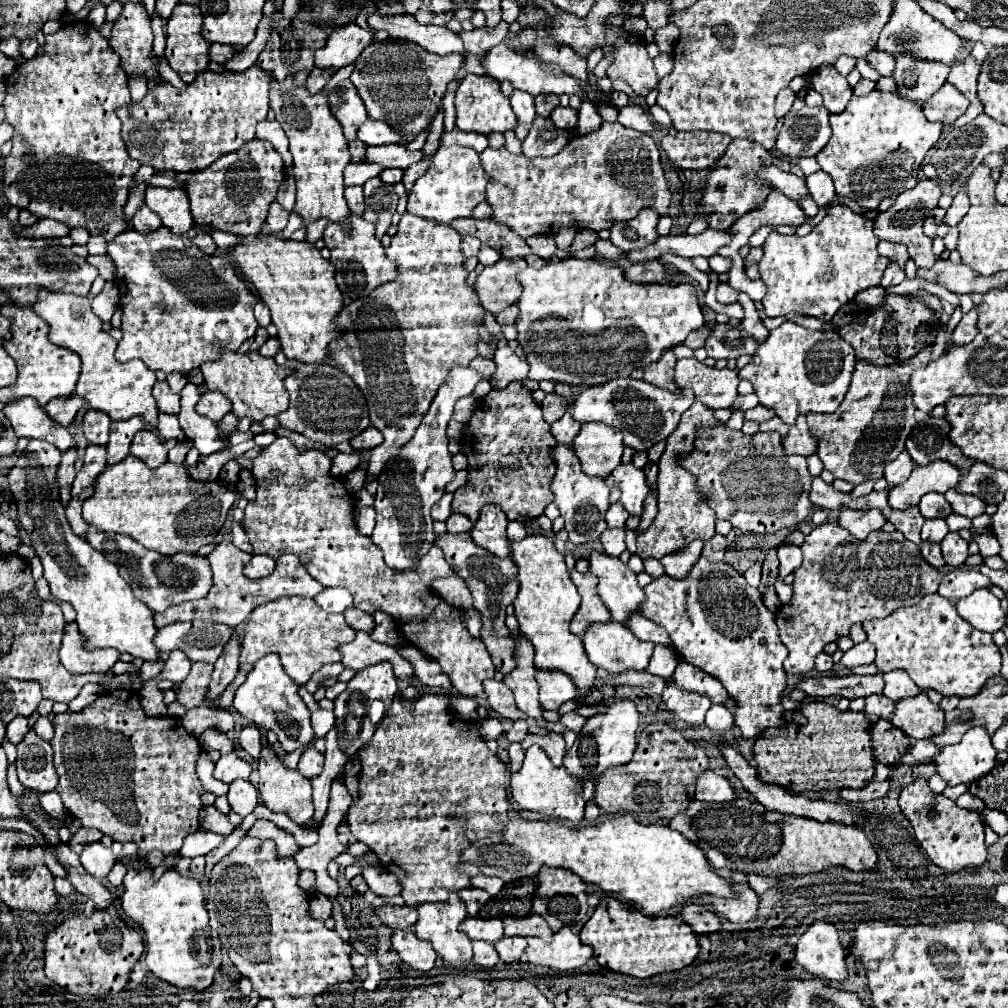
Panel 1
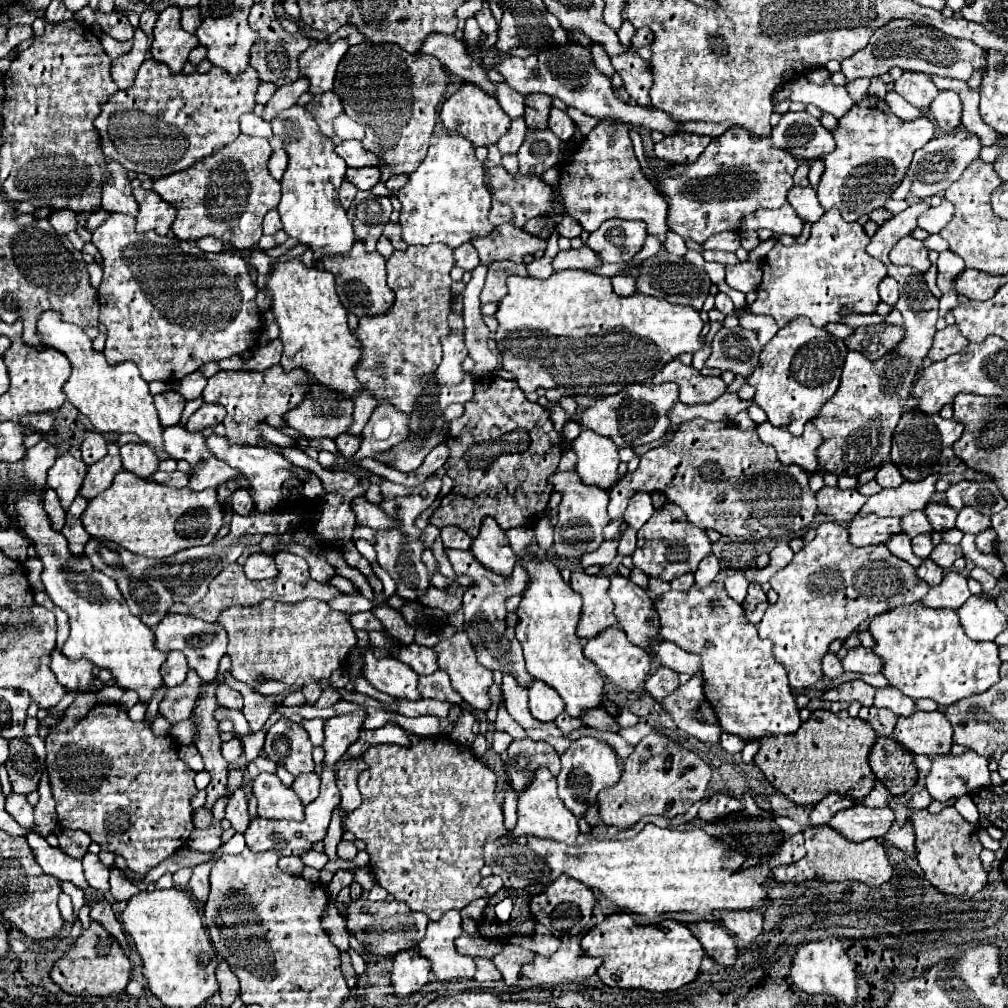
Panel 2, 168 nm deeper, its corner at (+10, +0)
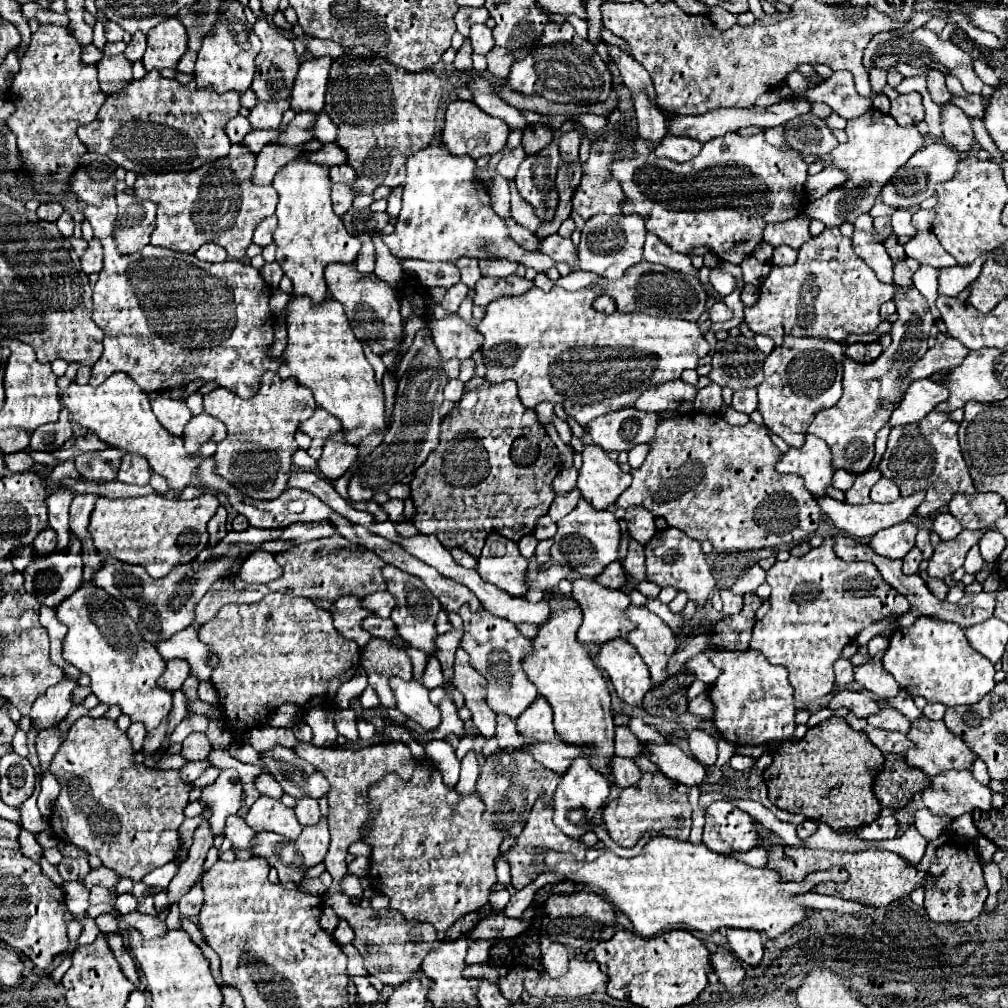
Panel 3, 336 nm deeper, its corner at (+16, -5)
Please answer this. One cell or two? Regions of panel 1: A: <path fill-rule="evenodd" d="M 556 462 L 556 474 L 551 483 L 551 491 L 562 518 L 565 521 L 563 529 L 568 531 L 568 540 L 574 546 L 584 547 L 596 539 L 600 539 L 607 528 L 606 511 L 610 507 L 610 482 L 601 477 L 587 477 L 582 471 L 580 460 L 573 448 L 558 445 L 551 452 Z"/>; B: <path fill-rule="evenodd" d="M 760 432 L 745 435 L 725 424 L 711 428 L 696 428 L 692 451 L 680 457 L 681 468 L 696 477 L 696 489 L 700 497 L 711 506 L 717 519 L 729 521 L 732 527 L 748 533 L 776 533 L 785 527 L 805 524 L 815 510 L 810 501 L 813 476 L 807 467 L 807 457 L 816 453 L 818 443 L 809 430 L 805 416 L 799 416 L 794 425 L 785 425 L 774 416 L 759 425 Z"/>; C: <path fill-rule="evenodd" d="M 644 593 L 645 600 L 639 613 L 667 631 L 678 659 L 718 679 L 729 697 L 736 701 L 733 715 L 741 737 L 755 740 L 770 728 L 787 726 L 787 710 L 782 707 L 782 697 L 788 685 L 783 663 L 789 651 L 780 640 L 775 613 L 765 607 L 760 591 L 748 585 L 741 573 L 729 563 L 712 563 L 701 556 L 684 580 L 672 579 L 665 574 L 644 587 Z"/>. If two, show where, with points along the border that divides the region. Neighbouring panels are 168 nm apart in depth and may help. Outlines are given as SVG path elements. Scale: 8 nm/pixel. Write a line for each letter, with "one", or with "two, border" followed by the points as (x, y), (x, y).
A: one
B: two, border (760, 432), (776, 431), (781, 440), (783, 450), (787, 454), (800, 454), (806, 458)
C: one

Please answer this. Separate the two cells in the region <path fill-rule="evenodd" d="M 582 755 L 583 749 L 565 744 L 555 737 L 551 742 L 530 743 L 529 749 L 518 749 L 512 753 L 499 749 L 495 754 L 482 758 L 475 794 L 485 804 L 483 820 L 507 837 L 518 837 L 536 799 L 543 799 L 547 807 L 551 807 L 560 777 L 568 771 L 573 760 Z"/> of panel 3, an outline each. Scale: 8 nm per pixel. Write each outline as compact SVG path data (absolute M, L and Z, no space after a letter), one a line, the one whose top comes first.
M558 737L551 742L530 743L529 751L540 765L560 776L568 771L573 760L583 755L583 749L565 744Z
M499 749L495 754L482 758L480 765L479 777L475 785L475 794L485 804L483 820L487 820L489 824L495 826L496 829L503 832L507 837L519 836L521 830L524 829L525 823L528 821L536 799L543 799L543 802L547 803L547 807L553 805L553 797L561 776L540 765L530 754L529 749L518 749L512 753L509 753L508 750L503 751Z

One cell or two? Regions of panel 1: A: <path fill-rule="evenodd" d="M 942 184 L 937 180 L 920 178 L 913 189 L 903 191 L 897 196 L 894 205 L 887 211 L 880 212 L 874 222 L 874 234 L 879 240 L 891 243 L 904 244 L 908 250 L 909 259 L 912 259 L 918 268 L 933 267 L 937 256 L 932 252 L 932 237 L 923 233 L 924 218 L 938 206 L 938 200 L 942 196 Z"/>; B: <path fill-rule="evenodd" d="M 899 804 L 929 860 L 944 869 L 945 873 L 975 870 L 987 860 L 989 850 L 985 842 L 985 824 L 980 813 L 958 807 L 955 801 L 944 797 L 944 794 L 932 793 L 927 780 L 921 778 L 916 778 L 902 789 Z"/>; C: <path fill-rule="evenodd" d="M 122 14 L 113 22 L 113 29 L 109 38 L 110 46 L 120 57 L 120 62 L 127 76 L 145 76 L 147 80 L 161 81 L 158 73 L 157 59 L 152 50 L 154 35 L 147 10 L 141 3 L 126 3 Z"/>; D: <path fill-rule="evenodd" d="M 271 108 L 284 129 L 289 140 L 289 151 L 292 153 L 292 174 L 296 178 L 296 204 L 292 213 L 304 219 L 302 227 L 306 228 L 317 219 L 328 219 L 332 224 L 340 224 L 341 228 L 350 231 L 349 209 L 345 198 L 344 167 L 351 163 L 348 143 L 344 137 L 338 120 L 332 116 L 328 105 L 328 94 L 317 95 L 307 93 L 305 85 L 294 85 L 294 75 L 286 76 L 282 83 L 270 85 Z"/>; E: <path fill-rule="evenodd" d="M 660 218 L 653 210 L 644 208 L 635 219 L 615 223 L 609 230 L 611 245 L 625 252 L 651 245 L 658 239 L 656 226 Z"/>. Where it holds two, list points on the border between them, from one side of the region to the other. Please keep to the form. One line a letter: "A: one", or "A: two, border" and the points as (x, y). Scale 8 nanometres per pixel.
A: one
B: one
C: one
D: one
E: one

